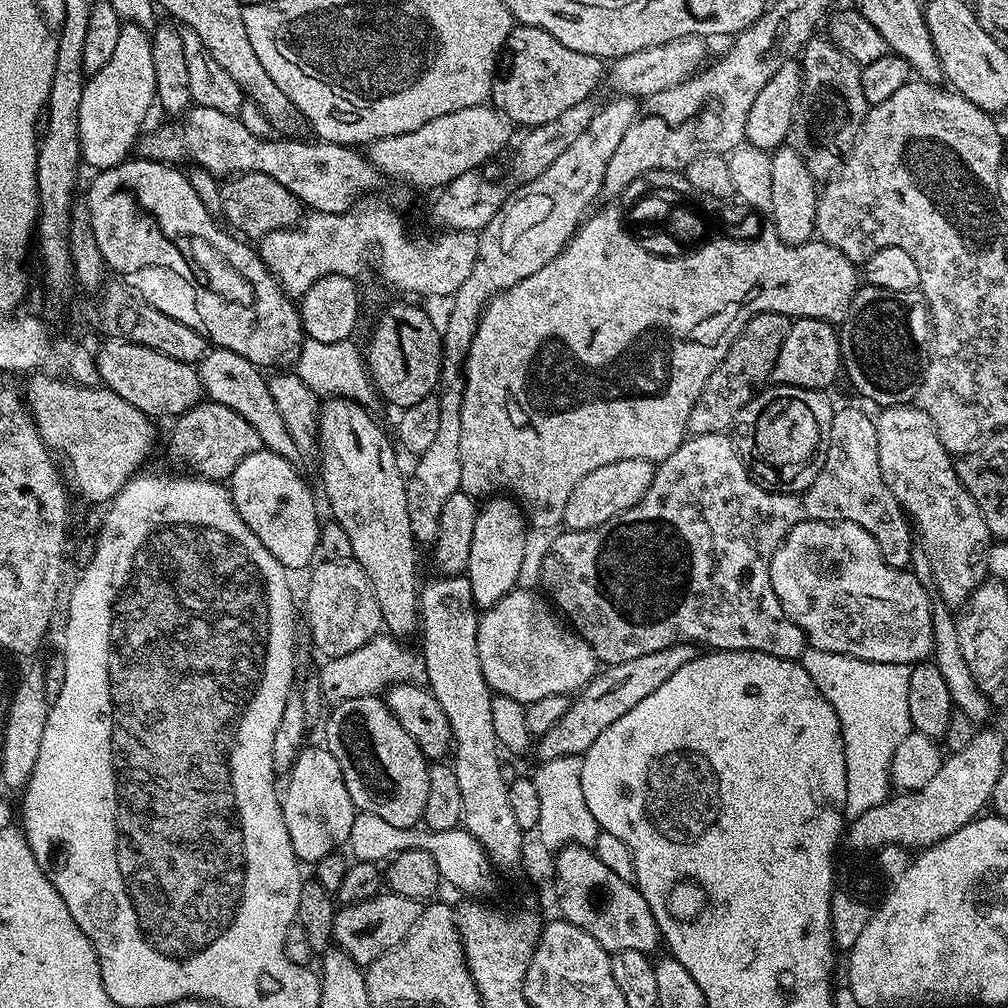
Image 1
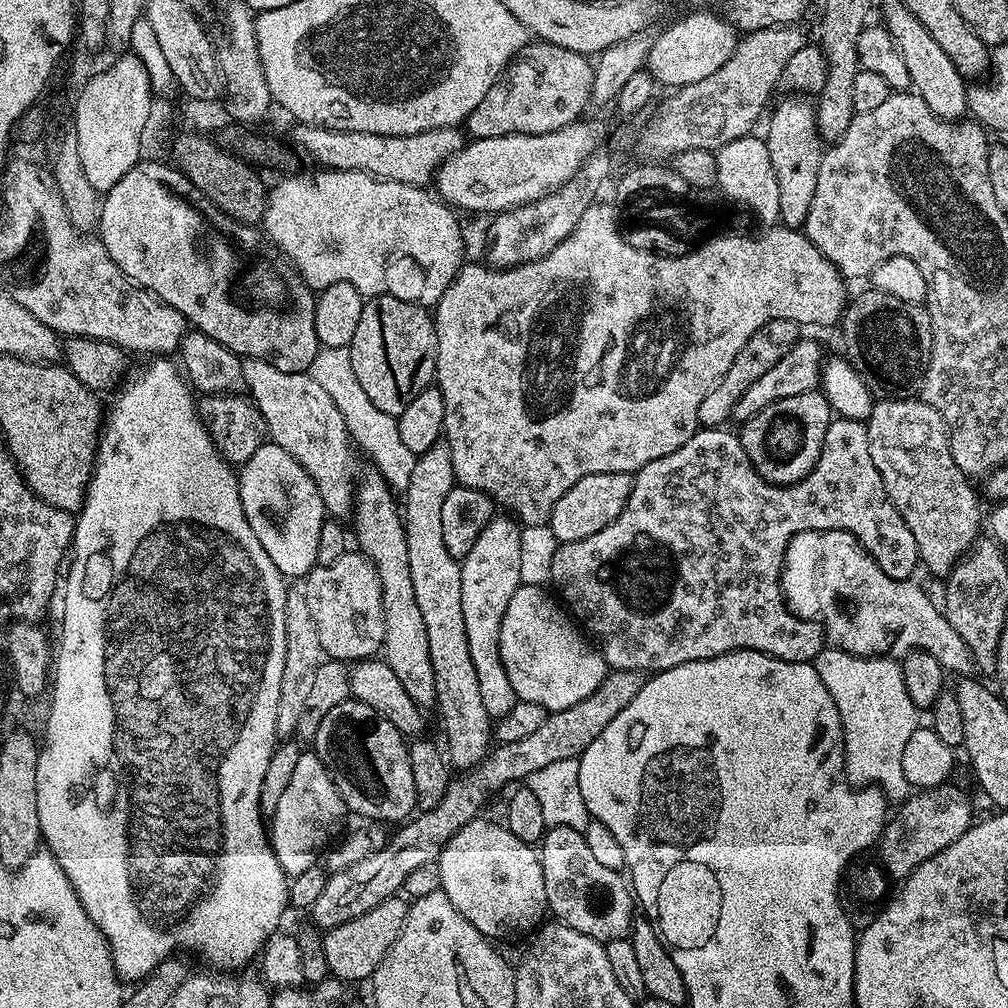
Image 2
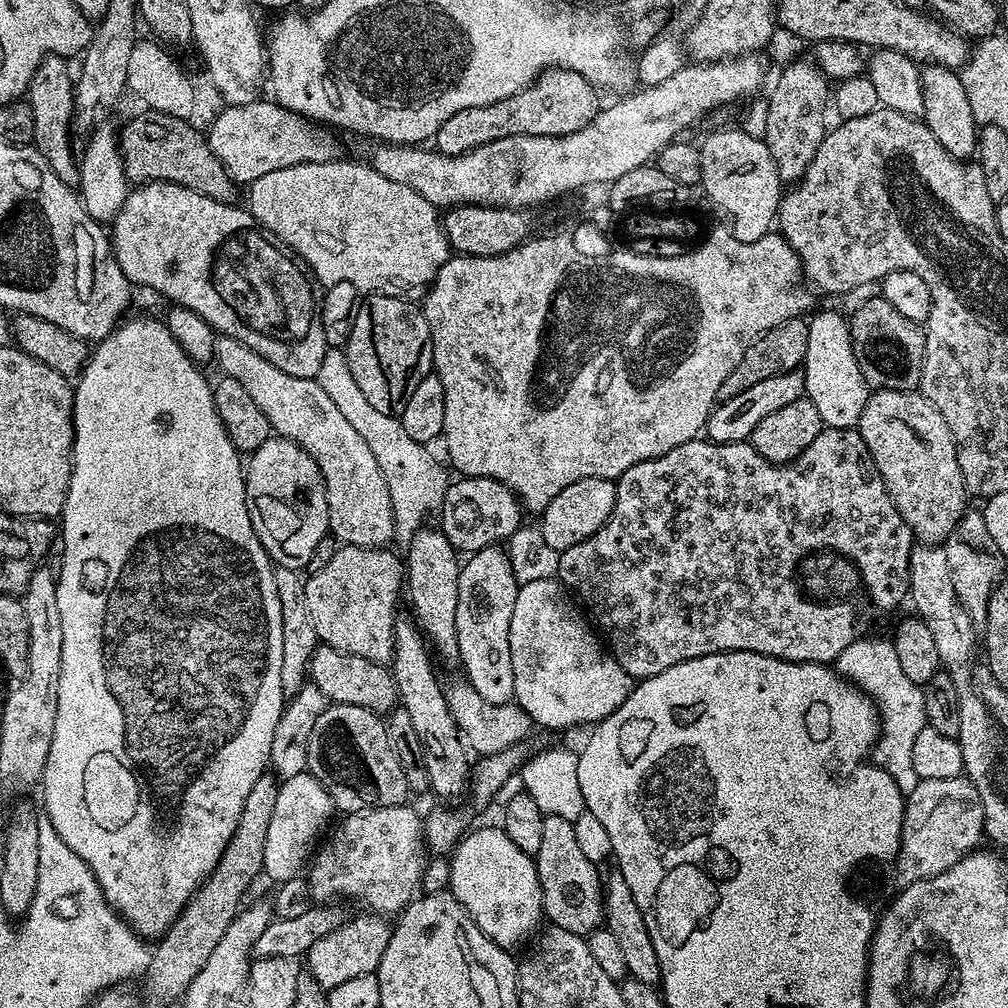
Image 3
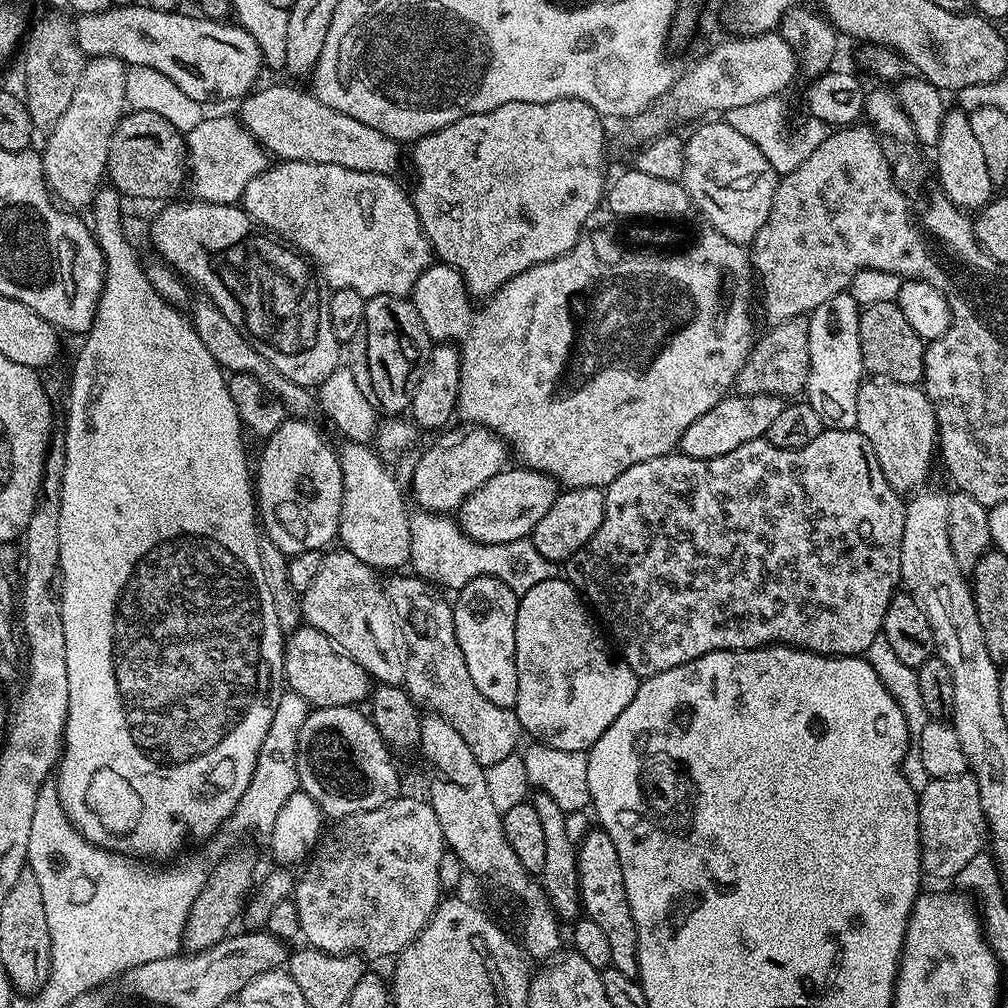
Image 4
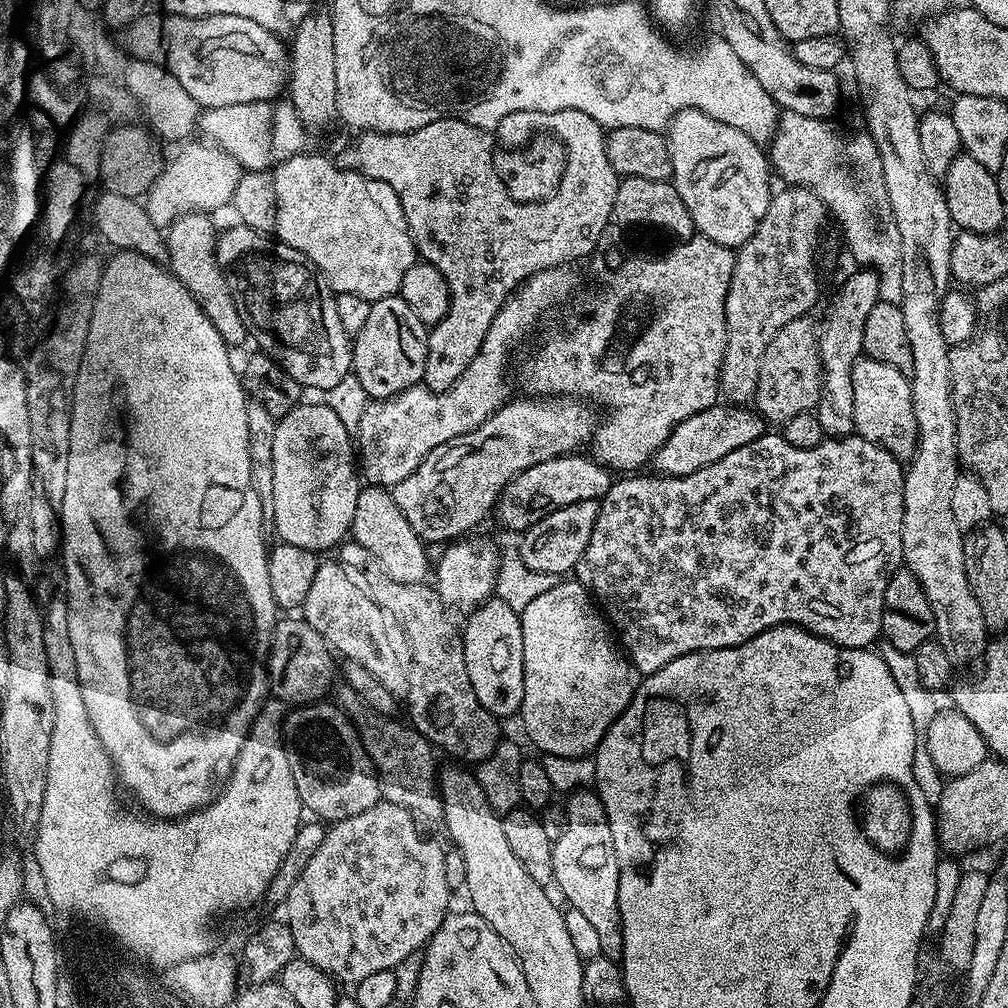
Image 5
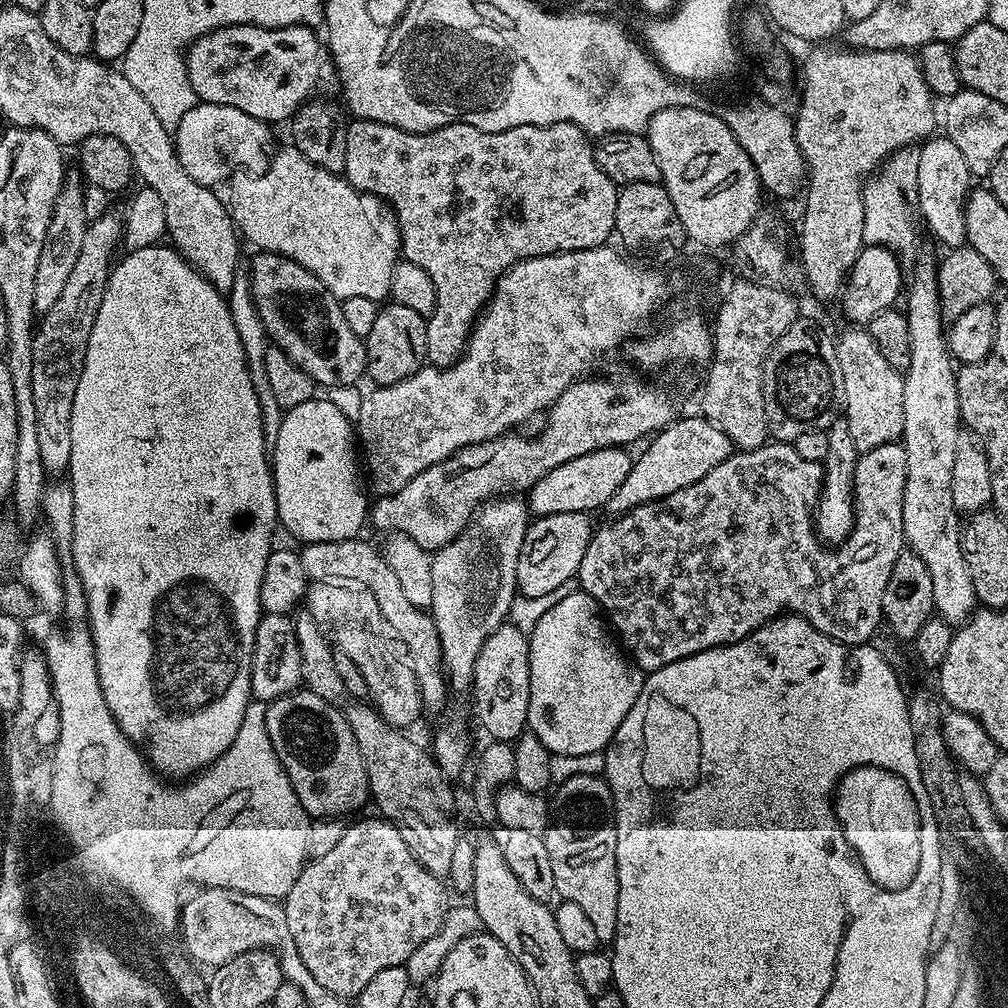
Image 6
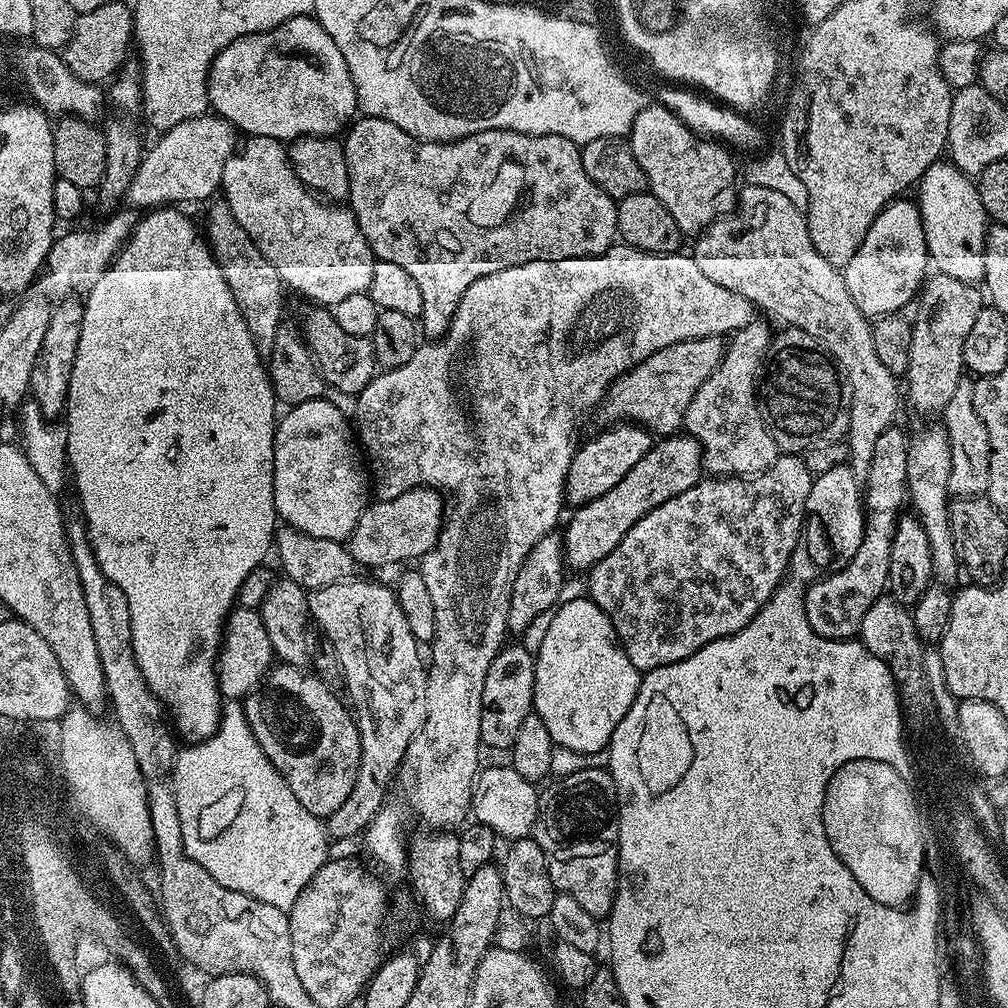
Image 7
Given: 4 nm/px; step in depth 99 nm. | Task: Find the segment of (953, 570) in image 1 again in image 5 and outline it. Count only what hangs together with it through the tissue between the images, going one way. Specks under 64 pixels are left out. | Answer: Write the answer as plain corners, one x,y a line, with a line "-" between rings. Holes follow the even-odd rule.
861,358
856,361
852,381
854,382
855,435
881,446
886,445
889,452
897,454
915,449
916,438
920,435
920,431
911,412
912,390
909,377
894,366
886,366
886,362

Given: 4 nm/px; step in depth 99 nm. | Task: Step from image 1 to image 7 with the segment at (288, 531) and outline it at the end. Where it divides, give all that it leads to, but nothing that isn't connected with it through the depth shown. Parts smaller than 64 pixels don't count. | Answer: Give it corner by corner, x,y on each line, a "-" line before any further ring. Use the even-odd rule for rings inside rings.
327,398
294,404
285,412
288,413
285,416
283,413
276,425
276,441
274,442
274,506
276,507
277,517
287,527
302,530
314,538
326,538
327,540
339,540
341,542
347,541
348,537
352,535
354,526
358,526
358,518
370,503
370,473
365,461
362,459
361,449
354,439
353,425
350,423
349,417
342,414
342,410
337,410
335,406
330,406

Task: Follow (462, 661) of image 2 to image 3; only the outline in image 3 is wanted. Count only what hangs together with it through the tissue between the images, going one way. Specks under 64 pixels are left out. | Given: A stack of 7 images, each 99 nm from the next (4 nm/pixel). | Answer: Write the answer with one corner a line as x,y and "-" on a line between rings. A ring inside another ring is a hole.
425,526
406,546
406,596
412,599
412,612
435,655
453,666
459,665
458,650
458,578
461,561
452,543
436,526

